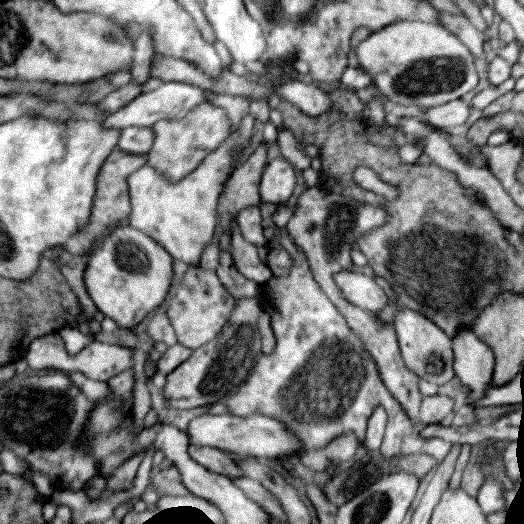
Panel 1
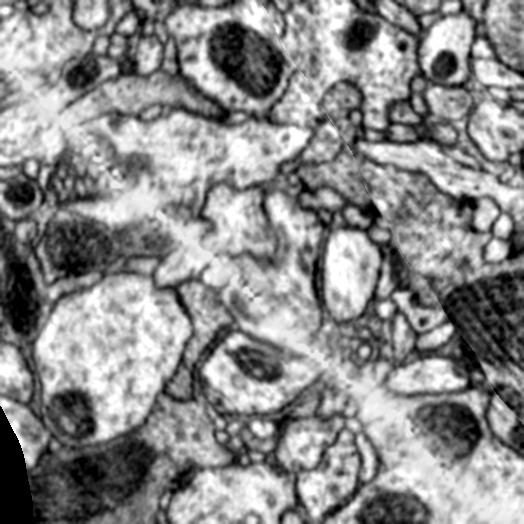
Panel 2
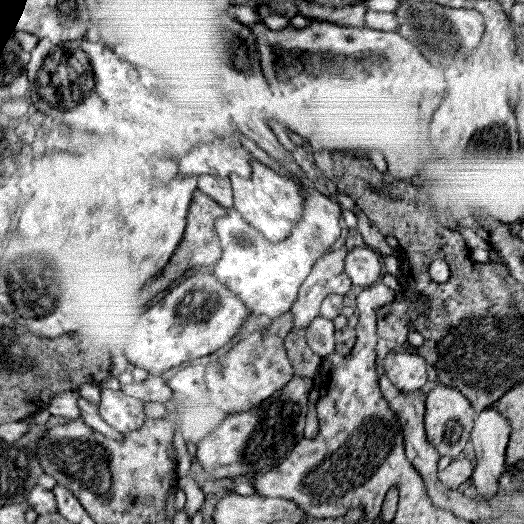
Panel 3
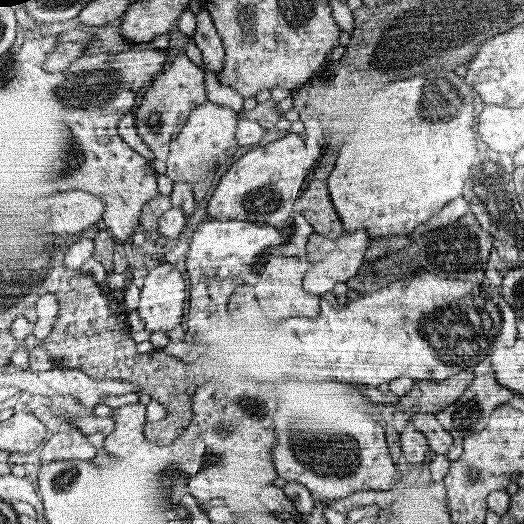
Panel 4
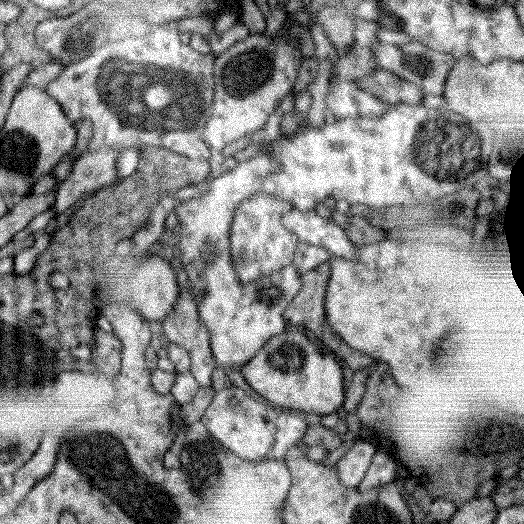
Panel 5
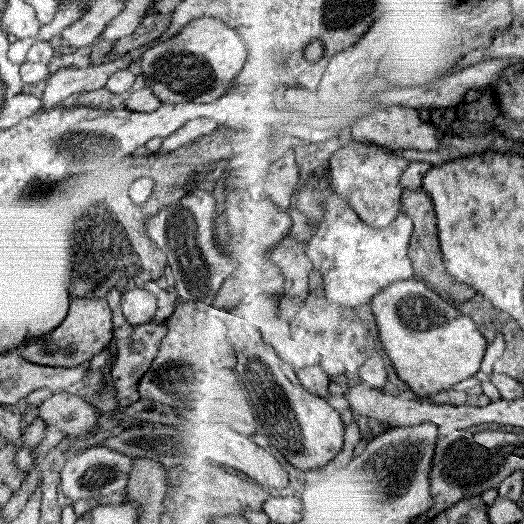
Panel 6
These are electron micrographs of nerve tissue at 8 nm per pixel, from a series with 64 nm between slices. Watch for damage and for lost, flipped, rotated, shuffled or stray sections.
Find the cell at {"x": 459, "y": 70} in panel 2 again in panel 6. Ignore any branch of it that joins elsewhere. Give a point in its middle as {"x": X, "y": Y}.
{"x": 203, "y": 64}

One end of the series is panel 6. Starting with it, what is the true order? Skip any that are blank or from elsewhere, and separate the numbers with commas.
6, 1, 3, 5, 4, 2

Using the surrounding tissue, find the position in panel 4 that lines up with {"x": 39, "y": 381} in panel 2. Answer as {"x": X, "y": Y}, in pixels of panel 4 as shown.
{"x": 475, "y": 122}

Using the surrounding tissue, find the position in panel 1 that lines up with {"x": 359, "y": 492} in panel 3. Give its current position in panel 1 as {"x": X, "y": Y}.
{"x": 338, "y": 423}

